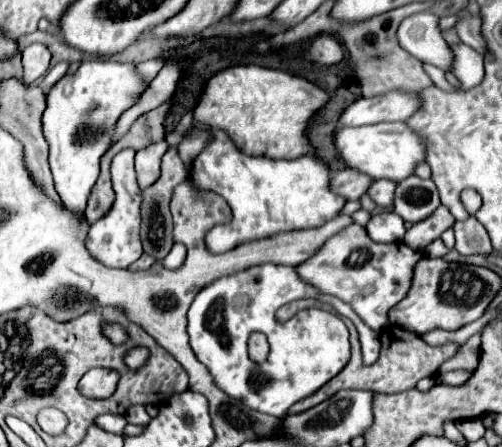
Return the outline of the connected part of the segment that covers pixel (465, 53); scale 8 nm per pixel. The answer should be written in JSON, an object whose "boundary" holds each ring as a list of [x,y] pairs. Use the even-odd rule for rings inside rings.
{"boundary":[[[449,43],[453,53],[453,61],[449,71],[457,77],[459,85],[451,87],[451,91],[469,91],[477,87],[483,79],[483,55],[465,43]]]}

